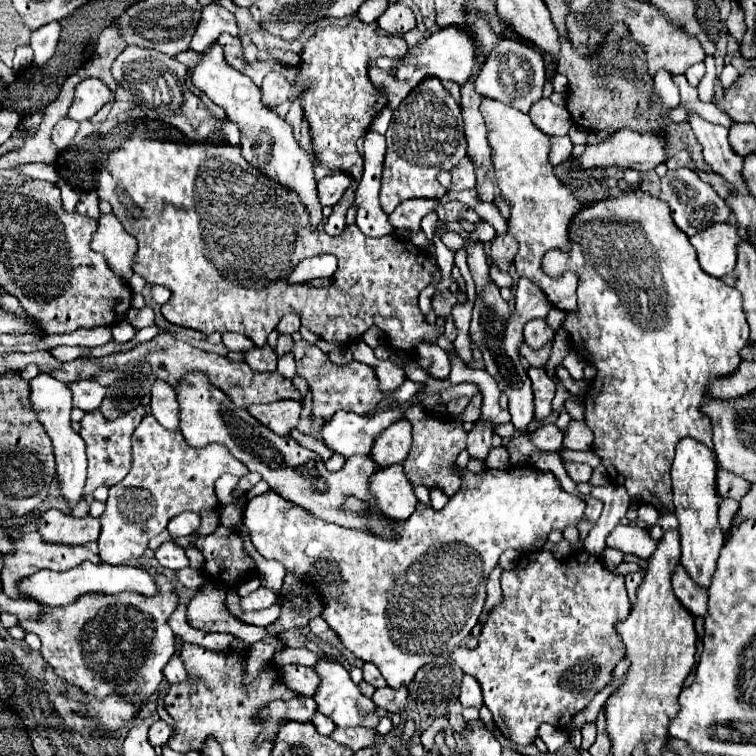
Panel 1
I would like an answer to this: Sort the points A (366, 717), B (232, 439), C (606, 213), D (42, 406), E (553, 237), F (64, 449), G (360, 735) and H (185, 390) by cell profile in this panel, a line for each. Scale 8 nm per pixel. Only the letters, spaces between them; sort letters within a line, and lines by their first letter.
A
B H
C
D F
E
G

